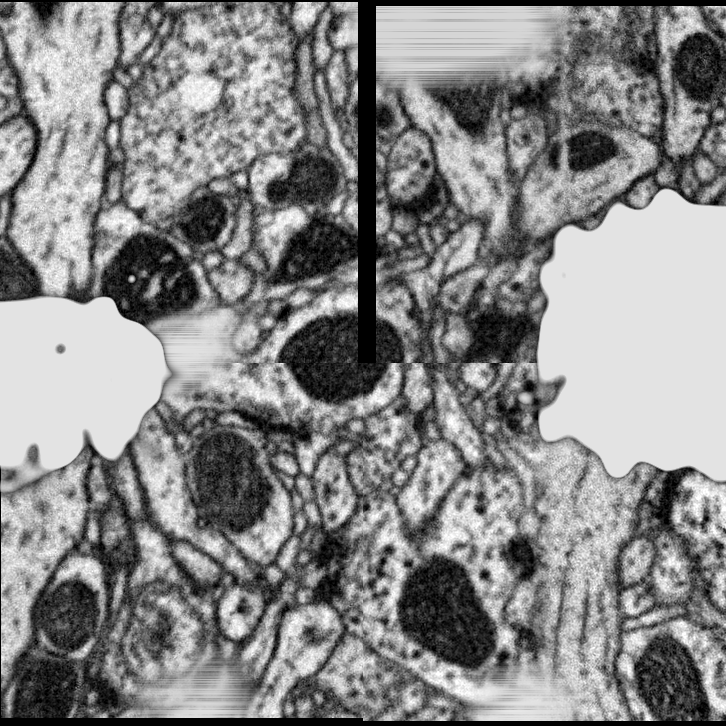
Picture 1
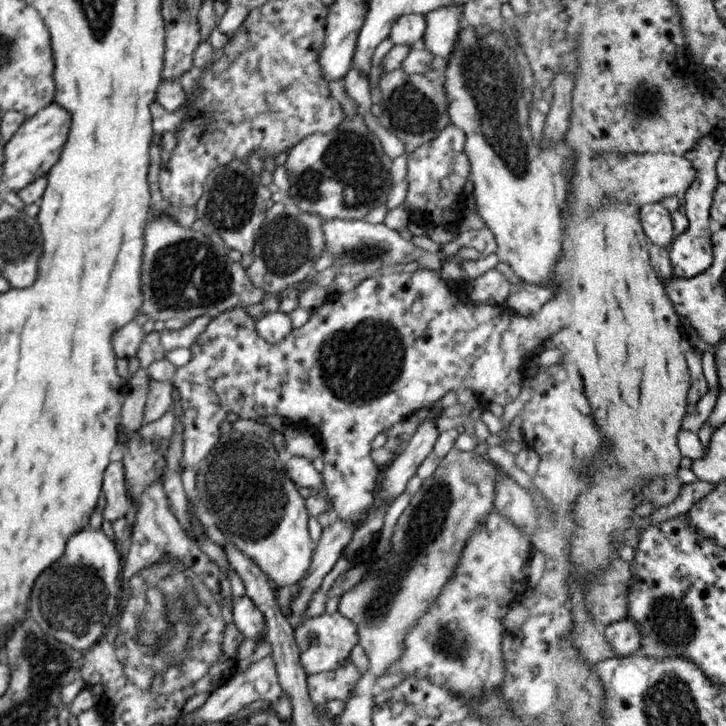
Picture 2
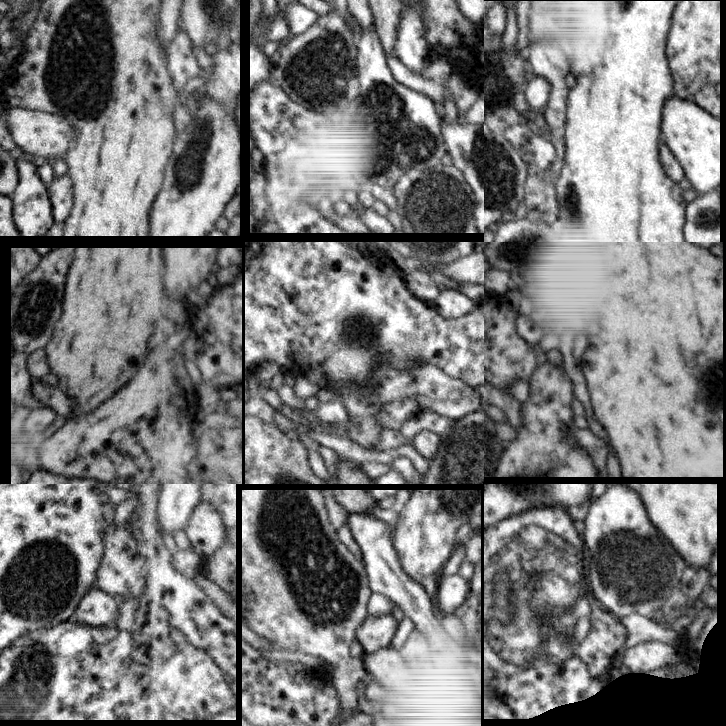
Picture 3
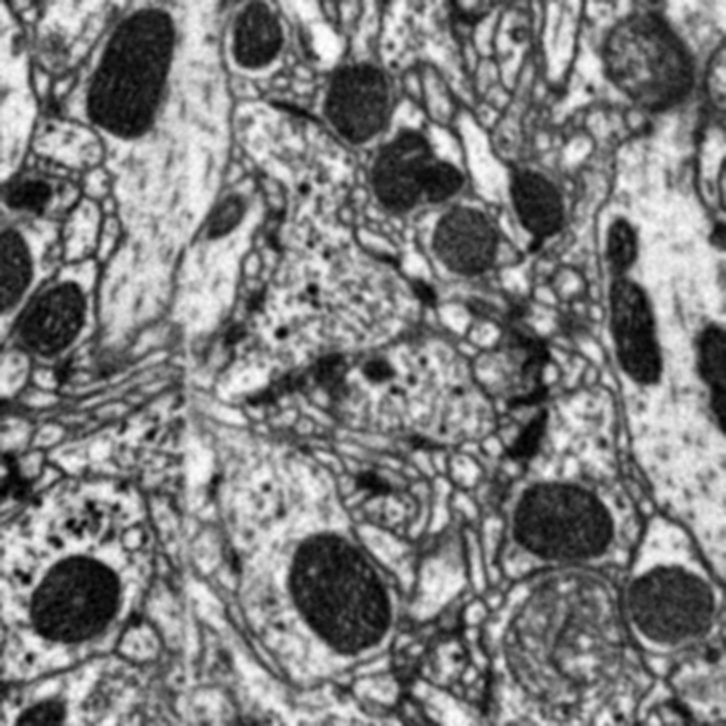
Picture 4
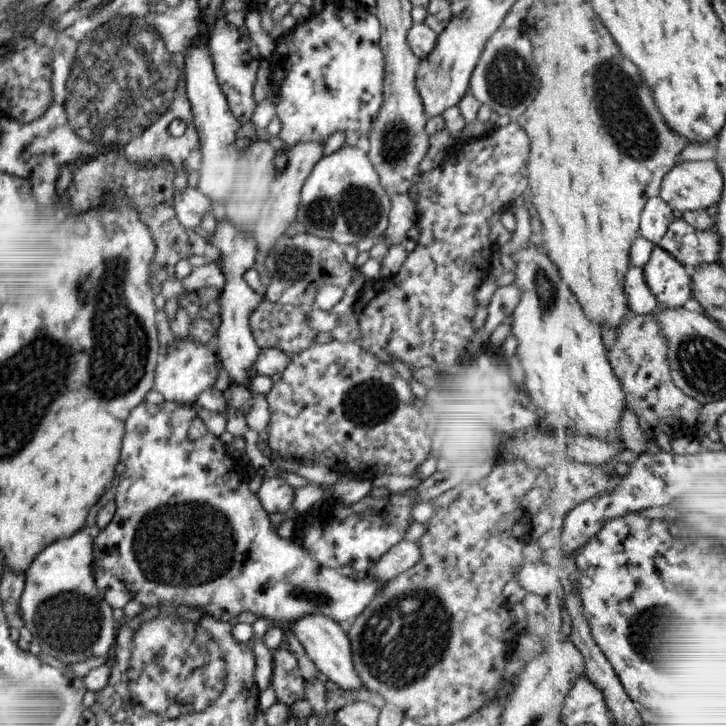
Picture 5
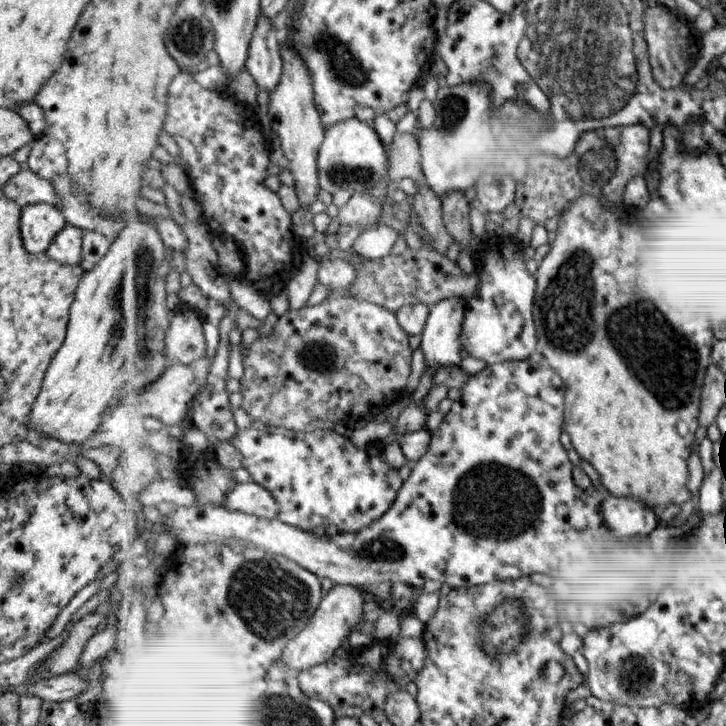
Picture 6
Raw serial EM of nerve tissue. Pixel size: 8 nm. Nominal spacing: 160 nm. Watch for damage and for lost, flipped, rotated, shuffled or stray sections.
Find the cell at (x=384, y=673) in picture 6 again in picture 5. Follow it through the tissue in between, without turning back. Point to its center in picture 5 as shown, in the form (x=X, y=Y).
(x=355, y=723)

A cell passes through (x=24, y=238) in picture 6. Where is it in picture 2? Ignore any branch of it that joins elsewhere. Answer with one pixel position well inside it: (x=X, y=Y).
(x=690, y=254)

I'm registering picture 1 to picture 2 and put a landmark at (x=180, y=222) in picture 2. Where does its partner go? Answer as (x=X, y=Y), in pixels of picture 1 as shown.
(x=145, y=234)

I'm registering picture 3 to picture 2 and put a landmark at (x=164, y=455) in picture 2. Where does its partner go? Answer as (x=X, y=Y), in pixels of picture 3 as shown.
(x=550, y=425)

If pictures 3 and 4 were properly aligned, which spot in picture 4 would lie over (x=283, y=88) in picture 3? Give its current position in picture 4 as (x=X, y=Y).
(x=320, y=119)

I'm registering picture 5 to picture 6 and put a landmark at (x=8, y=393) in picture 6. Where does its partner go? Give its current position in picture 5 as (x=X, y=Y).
(x=679, y=452)

